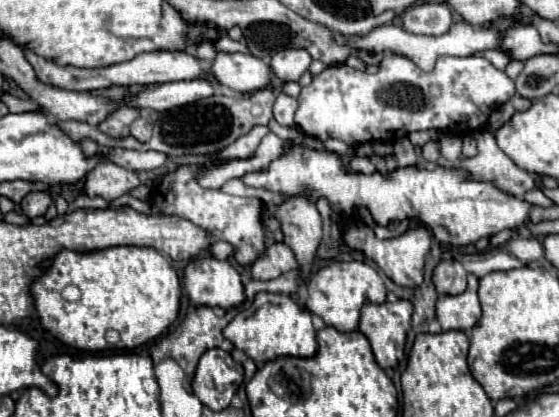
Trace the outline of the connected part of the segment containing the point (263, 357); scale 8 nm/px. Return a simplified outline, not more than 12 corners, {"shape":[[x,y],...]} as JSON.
{"shape":[[258,292],[224,336],[254,362],[318,352],[312,314]]}

